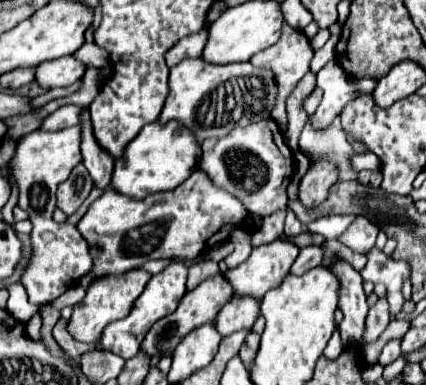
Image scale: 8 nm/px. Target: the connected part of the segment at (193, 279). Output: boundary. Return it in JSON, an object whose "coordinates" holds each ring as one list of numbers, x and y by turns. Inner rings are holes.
{"coordinates":[[208,260,208,262,198,262,196,266,190,268,190,272,188,272,188,284,186,284,186,286,188,286,188,290,192,290,192,288,196,288,200,282,204,282,204,280,216,276,216,274,220,274,220,268,218,268,216,262,212,262,212,260]]}

